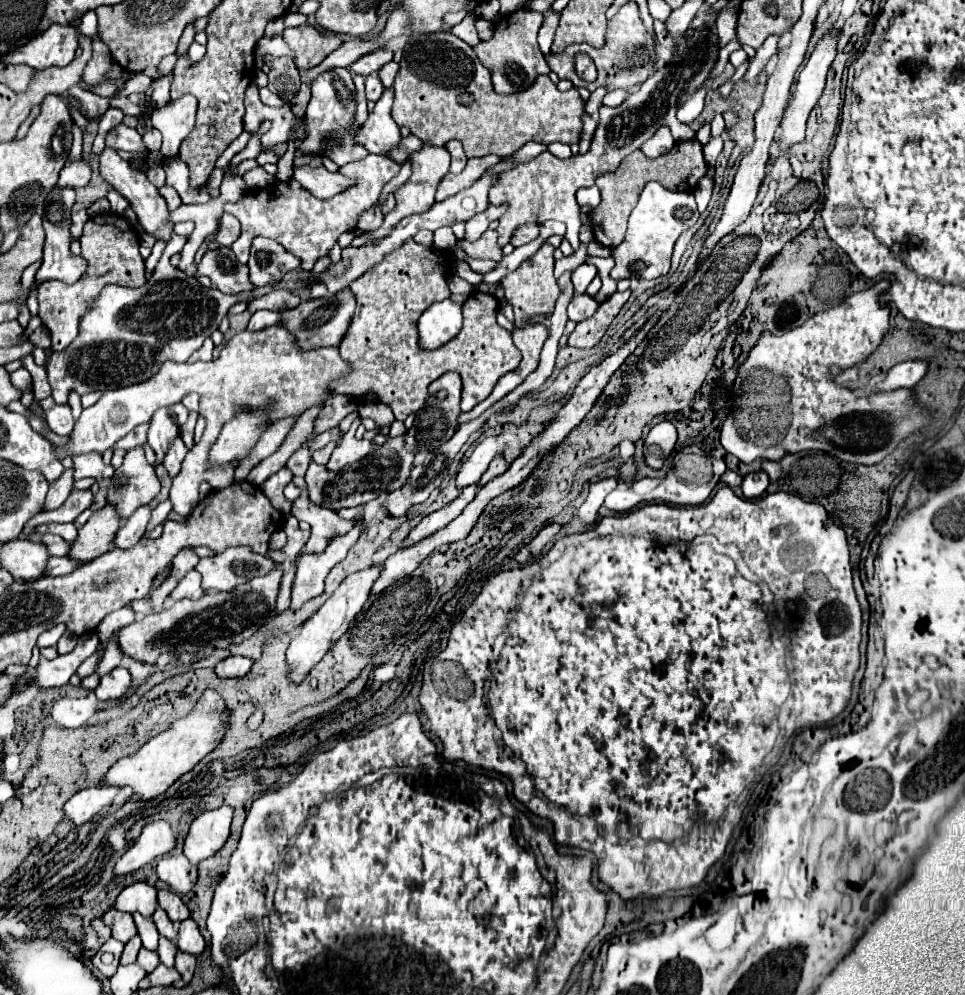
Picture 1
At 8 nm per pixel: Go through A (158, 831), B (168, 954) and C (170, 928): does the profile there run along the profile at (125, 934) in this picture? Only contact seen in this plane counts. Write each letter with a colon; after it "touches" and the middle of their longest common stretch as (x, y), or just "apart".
A: apart
B: apart
C: apart

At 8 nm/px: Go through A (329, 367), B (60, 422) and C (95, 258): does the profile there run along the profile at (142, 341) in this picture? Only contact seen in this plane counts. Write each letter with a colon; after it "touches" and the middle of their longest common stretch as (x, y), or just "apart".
A: touches (148, 377)
B: touches (58, 403)
C: touches (92, 305)

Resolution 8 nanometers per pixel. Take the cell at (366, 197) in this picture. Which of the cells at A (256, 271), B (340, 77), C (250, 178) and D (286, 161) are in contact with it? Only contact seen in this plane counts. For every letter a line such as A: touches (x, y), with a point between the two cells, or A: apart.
A: touches (275, 241)
B: touches (355, 160)
C: touches (264, 187)
D: touches (284, 181)

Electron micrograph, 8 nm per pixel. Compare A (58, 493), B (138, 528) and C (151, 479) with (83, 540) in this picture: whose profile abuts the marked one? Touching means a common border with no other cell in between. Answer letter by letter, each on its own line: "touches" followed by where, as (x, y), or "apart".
A: apart
B: touches (116, 533)
C: touches (118, 510)

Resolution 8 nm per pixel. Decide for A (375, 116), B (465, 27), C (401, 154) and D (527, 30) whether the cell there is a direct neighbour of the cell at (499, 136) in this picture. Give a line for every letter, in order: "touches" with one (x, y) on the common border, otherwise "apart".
A: touches (391, 108)
B: touches (460, 38)
C: touches (419, 138)
D: touches (491, 80)

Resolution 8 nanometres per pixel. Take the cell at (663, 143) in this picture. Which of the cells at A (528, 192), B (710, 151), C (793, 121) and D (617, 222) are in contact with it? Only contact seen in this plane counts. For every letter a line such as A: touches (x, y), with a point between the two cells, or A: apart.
A: touches (652, 135)
B: apart
C: apart
D: touches (655, 157)

